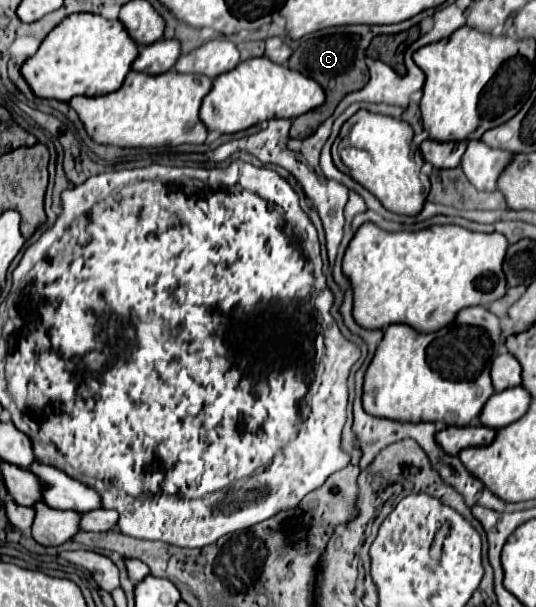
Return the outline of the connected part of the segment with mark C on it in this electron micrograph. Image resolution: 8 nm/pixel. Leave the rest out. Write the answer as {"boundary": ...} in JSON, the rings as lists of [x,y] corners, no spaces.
{"boundary":[[[334,34],[334,36],[304,36],[296,42],[296,48],[292,50],[292,56],[288,60],[288,68],[296,70],[300,74],[306,74],[308,78],[318,80],[326,94],[326,102],[312,112],[296,118],[290,128],[292,138],[306,138],[310,136],[326,118],[332,116],[336,104],[348,94],[358,88],[362,88],[368,82],[368,68],[364,62],[364,50],[360,48],[360,36],[356,34]]]}

